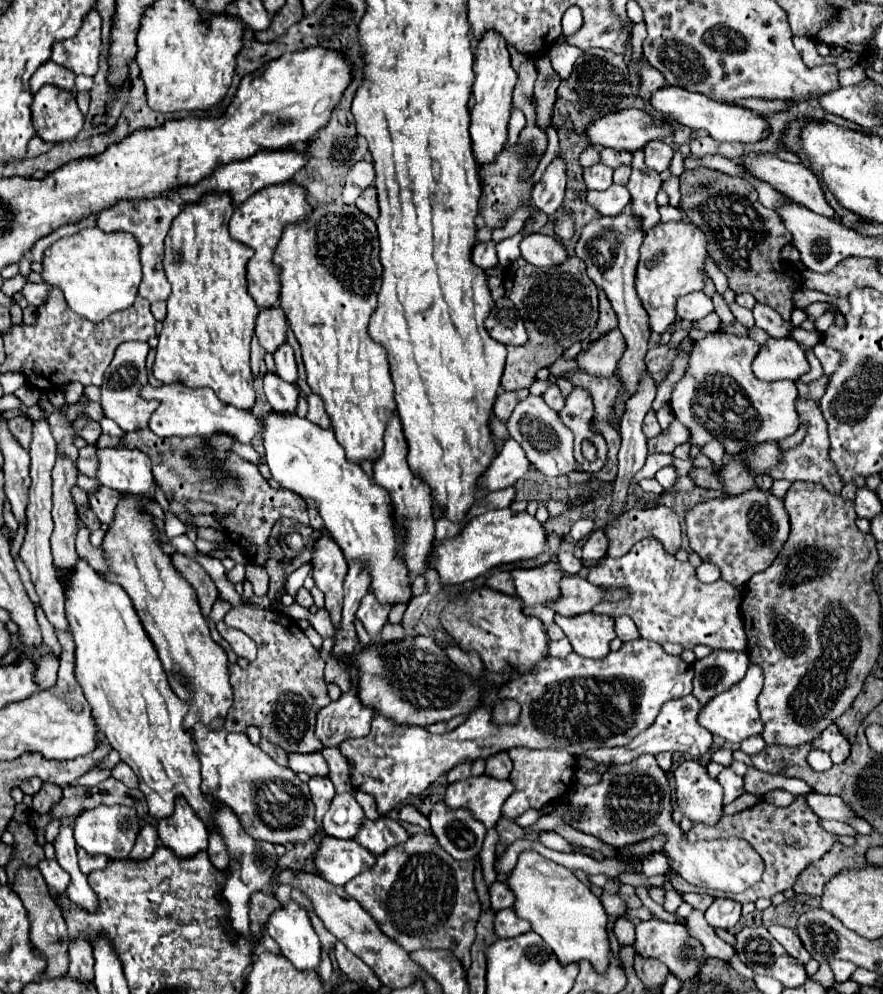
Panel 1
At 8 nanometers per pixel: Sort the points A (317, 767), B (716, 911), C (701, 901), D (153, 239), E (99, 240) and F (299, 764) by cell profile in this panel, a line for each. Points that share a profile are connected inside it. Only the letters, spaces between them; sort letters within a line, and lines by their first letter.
A F
B
C
D
E

